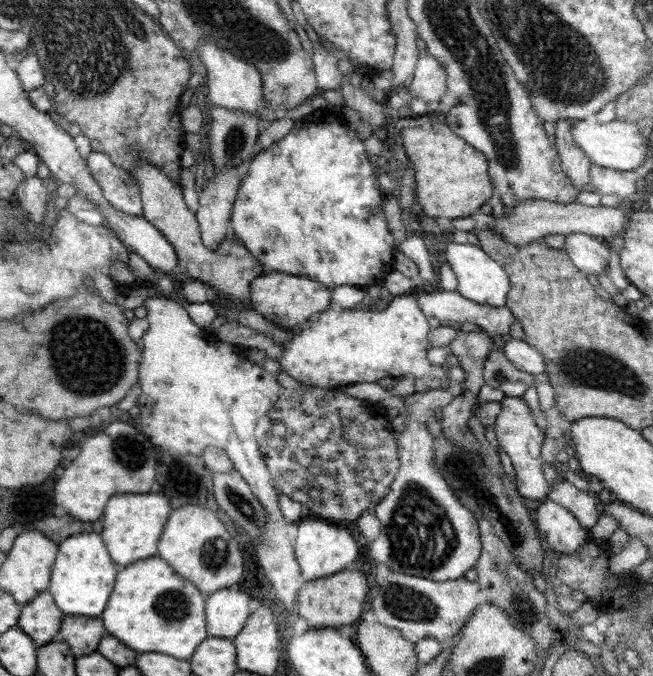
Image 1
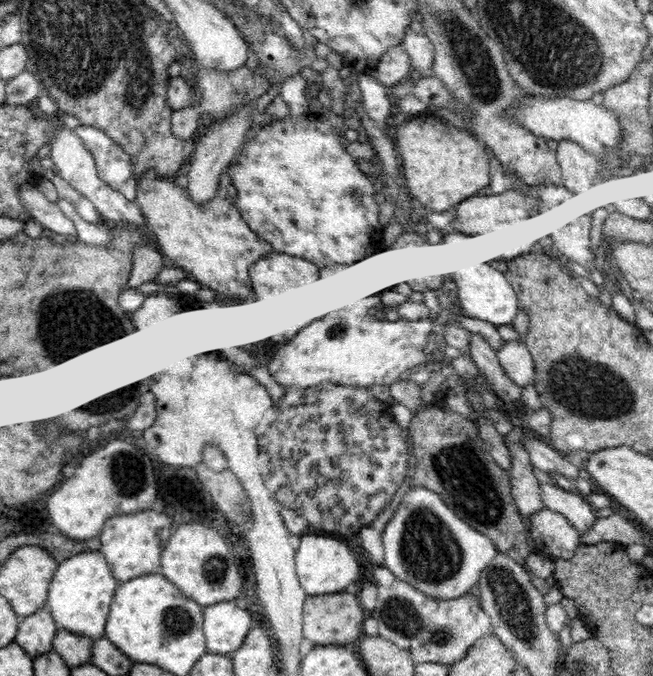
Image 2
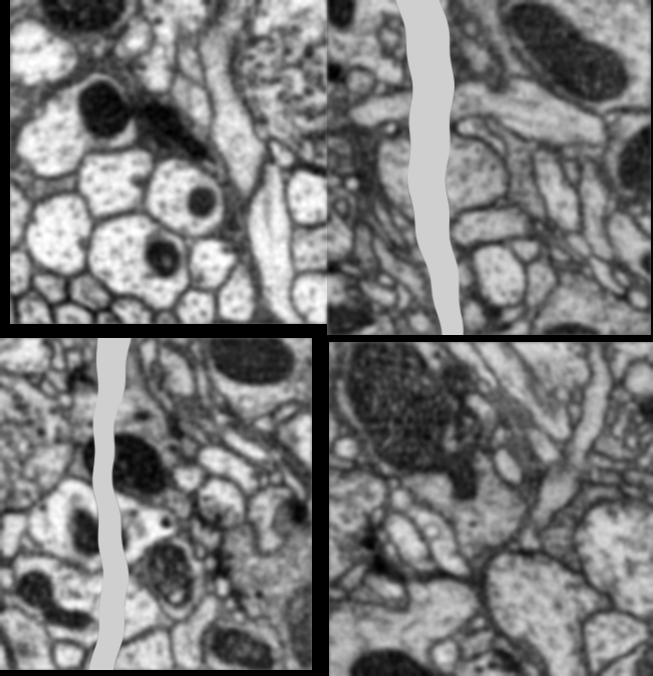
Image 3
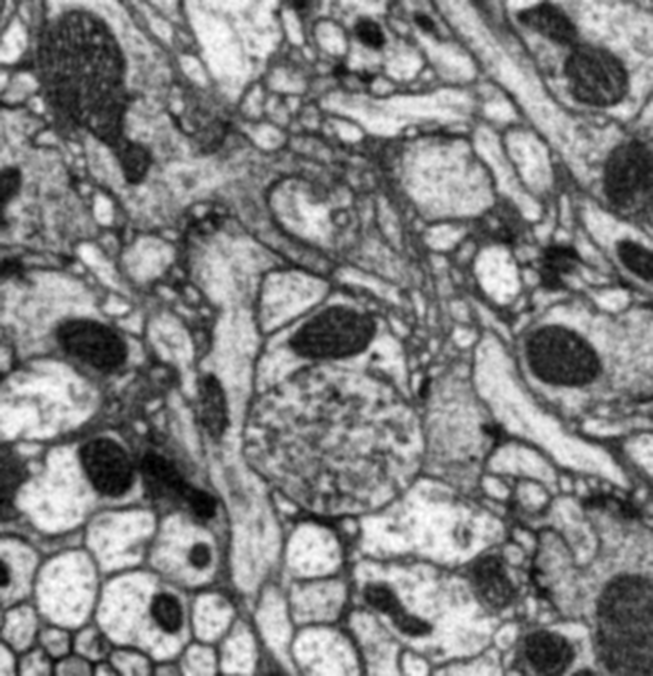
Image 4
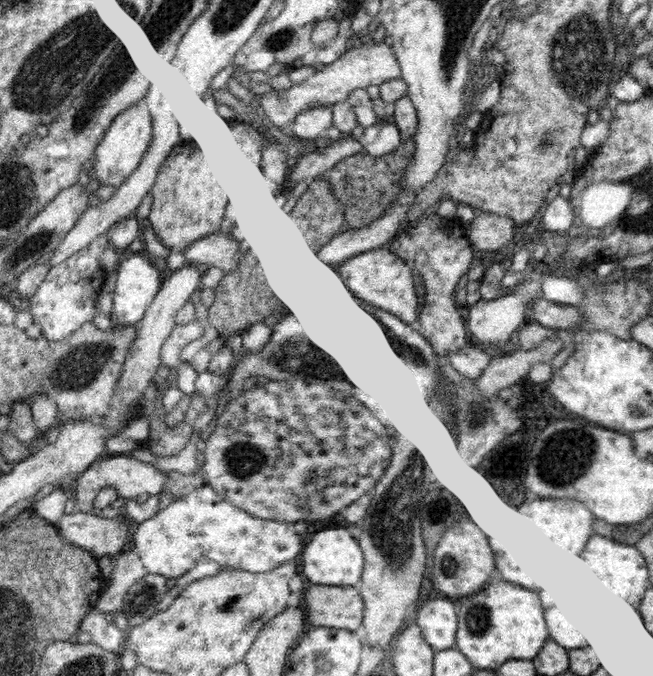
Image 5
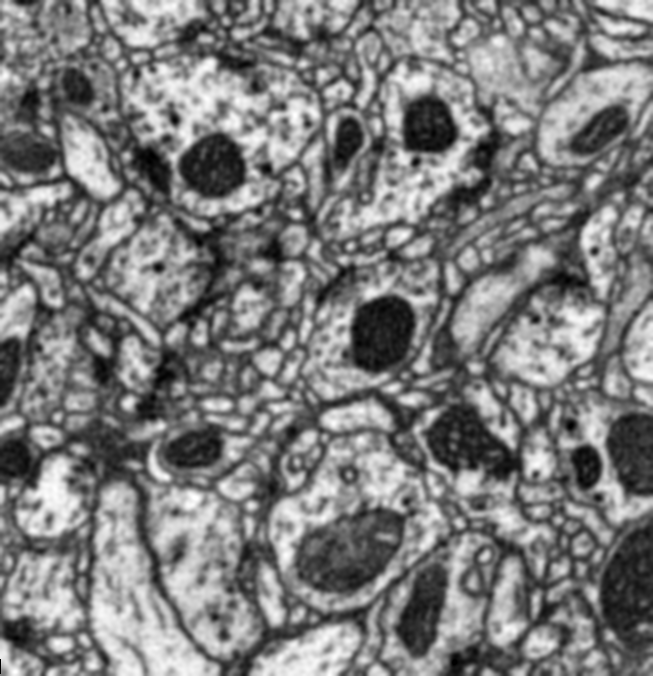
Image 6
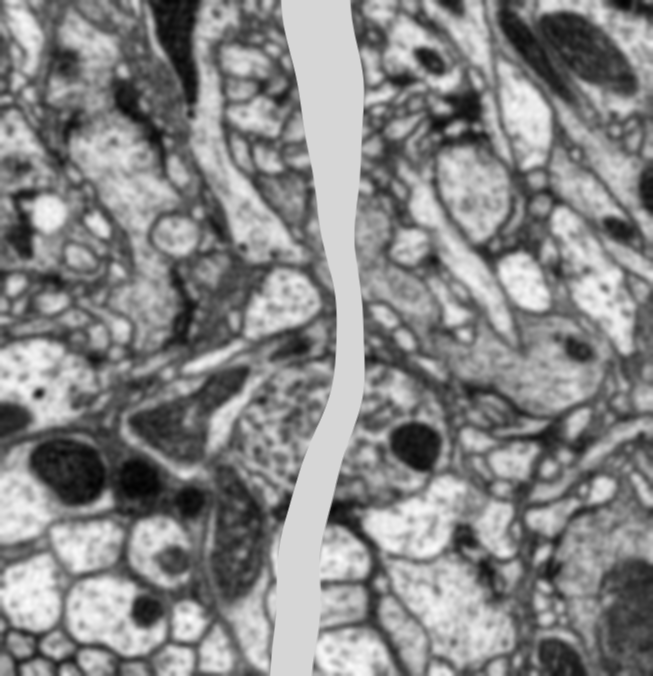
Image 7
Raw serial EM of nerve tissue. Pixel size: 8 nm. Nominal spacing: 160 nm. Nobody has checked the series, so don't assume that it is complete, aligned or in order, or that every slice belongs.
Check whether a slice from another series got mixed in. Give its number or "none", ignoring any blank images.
6

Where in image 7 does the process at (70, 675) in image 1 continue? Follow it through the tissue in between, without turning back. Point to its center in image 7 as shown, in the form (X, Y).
(1, 669)

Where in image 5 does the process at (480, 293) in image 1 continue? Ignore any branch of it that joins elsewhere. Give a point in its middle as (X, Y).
(137, 282)

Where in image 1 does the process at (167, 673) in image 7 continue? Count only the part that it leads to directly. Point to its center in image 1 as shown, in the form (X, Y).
(215, 663)

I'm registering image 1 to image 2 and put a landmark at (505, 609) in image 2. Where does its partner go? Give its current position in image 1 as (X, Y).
(500, 596)

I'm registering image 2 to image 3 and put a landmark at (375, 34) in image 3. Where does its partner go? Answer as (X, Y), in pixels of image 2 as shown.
(396, 31)

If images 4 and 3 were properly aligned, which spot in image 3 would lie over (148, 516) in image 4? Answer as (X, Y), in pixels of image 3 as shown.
(139, 163)

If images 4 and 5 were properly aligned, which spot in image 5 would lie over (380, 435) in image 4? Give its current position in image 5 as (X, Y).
(251, 453)

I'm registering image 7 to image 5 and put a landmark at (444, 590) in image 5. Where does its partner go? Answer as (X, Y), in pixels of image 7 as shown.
(187, 583)

